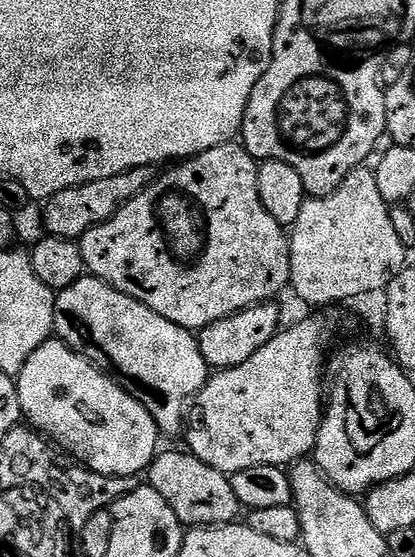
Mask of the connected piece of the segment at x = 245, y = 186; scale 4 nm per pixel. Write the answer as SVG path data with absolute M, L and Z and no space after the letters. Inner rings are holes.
M243 144L219 145L196 157L173 164L169 169L172 170L169 173L161 172L150 187L134 195L134 199L130 199L130 203L126 203L126 207L118 210L106 223L86 231L86 235L79 238L85 270L99 281L105 281L110 287L138 299L138 303L150 307L150 311L158 311L158 315L170 319L170 323L178 323L178 327L193 331L205 329L230 315L241 313L243 309L271 302L283 289L287 290L291 279L289 234L285 226L280 225L278 219L274 219L274 215L266 211L266 207L262 207L262 199L258 195L258 162L244 150Z

